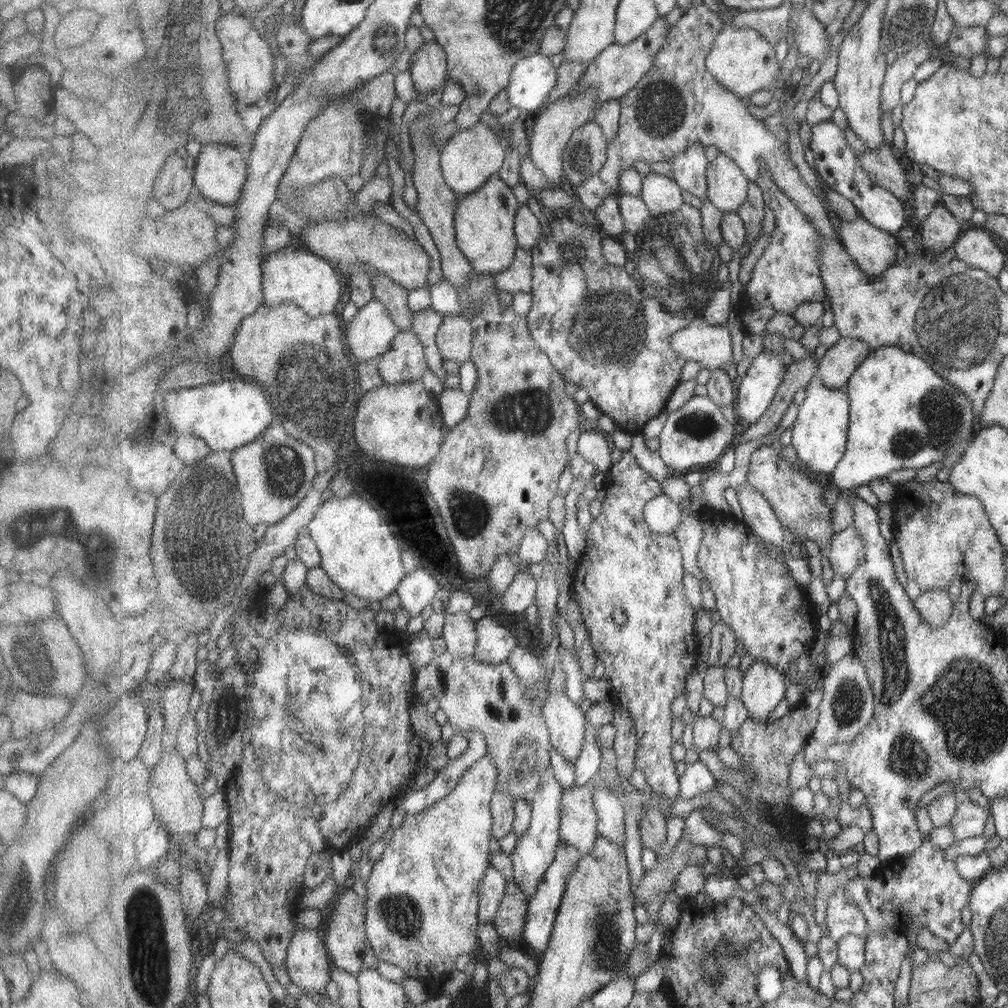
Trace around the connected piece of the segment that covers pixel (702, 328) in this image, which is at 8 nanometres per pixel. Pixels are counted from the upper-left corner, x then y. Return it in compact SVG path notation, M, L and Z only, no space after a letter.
M697 318L687 328L673 334L671 347L711 372L733 364L735 358L731 330L726 325L713 326L704 318Z

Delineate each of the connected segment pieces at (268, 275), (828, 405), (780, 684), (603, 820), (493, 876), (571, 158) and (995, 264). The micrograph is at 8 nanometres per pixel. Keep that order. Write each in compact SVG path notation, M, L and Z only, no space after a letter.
M296 243L277 250L262 263L265 305L276 307L285 303L295 303L312 317L337 312L337 306L343 298L341 272L337 272L325 258L312 254Z
M815 377L806 388L804 402L792 427L791 452L796 453L805 468L833 474L848 448L850 430L850 394L847 388L833 389Z
M755 660L743 674L741 699L751 717L771 719L772 712L785 700L790 683L788 674L773 665Z
M594 788L595 808L598 810L600 836L625 847L625 809L623 802L610 789Z
M493 865L487 868L486 877L479 886L480 908L478 917L481 922L495 922L495 916L499 912L507 890L505 876L494 868Z
M594 121L574 132L563 166L570 187L586 182L606 165L609 145L603 127Z
M984 228L965 231L953 246L955 258L997 277L1006 265L1005 252L993 238L994 234Z

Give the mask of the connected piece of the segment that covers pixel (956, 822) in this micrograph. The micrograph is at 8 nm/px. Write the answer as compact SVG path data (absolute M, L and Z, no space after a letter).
M962 798L962 801L951 821L951 828L955 834L955 842L961 842L965 838L982 836L985 832L985 821L991 818L992 813L988 812L981 805L971 800Z

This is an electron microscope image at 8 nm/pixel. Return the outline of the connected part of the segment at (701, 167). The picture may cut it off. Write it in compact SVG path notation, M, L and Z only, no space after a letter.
M703 144L691 145L683 154L668 161L679 186L703 201L708 199L708 169L711 164L705 147Z

